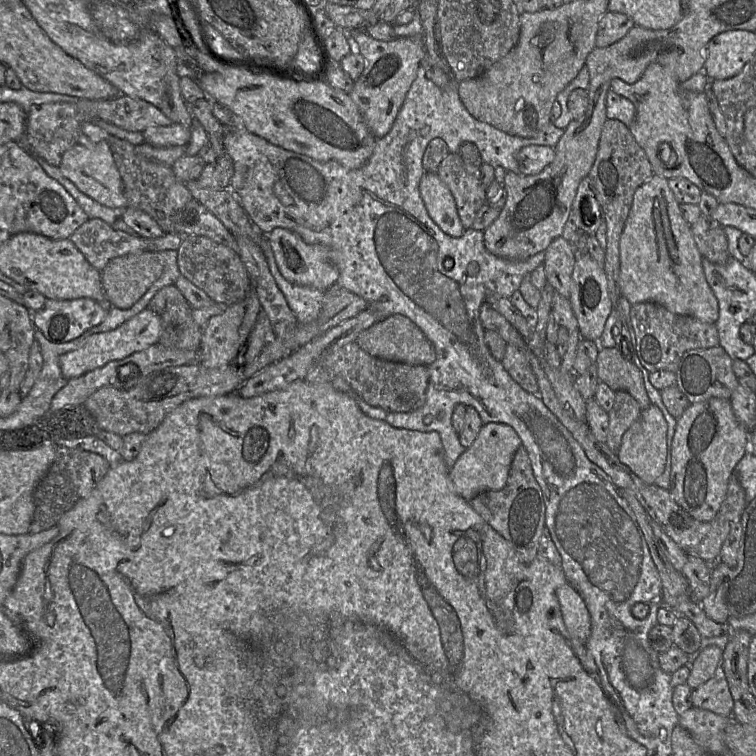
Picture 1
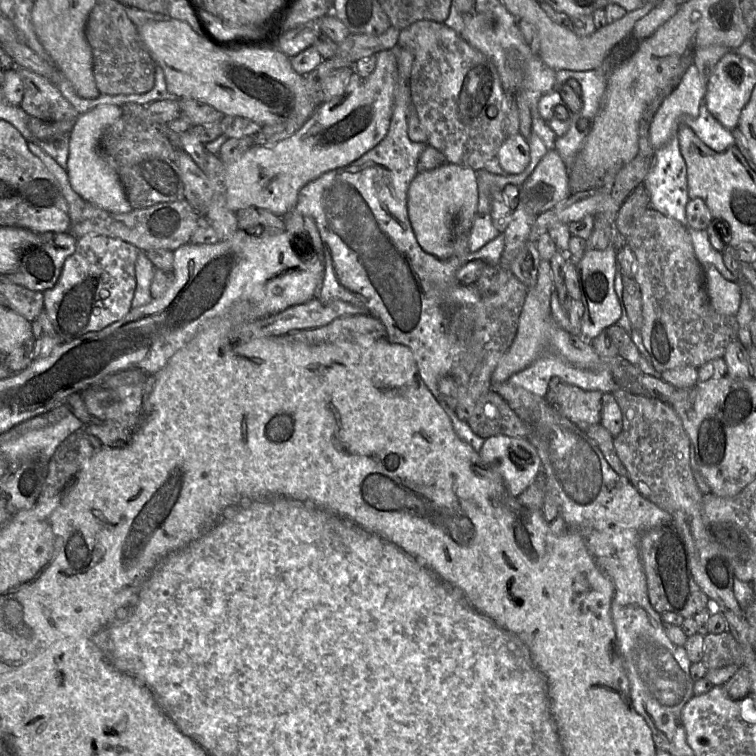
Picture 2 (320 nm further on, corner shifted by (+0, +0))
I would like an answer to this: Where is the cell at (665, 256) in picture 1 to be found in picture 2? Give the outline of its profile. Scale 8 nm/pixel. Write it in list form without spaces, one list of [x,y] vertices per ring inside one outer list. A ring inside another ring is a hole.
[[[702,265],[705,288],[711,306],[722,315],[736,316],[741,304],[741,288],[738,283],[726,280],[712,265]]]

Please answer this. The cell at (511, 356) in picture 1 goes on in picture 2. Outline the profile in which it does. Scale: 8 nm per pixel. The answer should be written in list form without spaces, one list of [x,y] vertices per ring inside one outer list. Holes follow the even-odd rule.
[[[559,382],[548,390],[545,398],[561,415],[581,428],[600,424],[602,396],[603,393],[600,391],[587,391],[568,383]]]

